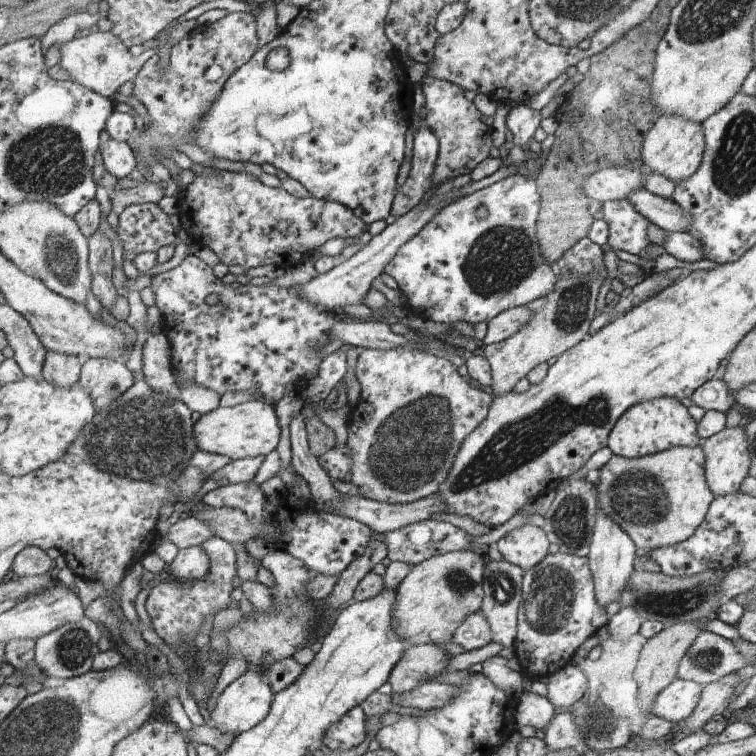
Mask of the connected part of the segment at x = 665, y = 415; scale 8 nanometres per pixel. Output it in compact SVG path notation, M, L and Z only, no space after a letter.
M659 397L631 406L619 418L608 438L608 448L613 454L625 458L643 458L677 446L695 447L700 443L702 441L698 433L698 422L693 420L687 406L673 397Z

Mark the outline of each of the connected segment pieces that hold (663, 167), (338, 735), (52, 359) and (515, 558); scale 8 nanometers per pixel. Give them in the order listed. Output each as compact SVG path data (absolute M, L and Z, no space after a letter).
M665 114L649 131L643 146L642 162L655 173L671 178L675 183L693 176L704 161L707 148L703 122L693 122L677 114Z
M356 706L327 730L323 742L326 748L349 750L357 748L365 739L365 734L367 734L367 716L361 706Z
M48 351L43 375L47 382L56 388L71 389L73 385L80 382L83 364L77 355L69 356L68 354Z
M529 524L505 534L497 542L497 546L503 559L521 566L526 571L549 554L549 543L549 536L541 526Z

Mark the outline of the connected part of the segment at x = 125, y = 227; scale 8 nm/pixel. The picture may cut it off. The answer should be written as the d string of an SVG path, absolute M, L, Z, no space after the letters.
M157 203L129 205L118 210L116 233L130 263L143 253L158 252L179 240L171 224L171 216Z

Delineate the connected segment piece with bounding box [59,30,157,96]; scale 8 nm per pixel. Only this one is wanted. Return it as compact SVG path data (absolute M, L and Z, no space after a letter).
M93 30L79 34L73 42L59 47L62 53L60 66L70 73L72 80L106 96L112 96L125 82L137 78L145 63L157 52L151 48L138 56L133 56L129 52L129 47L110 30L104 32Z

